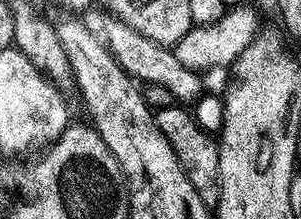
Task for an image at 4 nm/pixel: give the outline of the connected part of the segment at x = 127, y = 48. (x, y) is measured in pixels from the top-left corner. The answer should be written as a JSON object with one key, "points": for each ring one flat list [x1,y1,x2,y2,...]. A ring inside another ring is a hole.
{"points":[[112,18,109,21,104,32,102,31,103,39,111,50,112,57,120,63,122,70,126,70,133,80,143,82,148,86,154,84,162,86,176,102,186,102,182,100,195,102,200,99,205,91,204,84,200,81,203,80,201,73,190,70,190,66,182,66,182,62,178,62,176,53,171,47,138,34,138,30,134,30,129,24,124,24,120,20]]}

